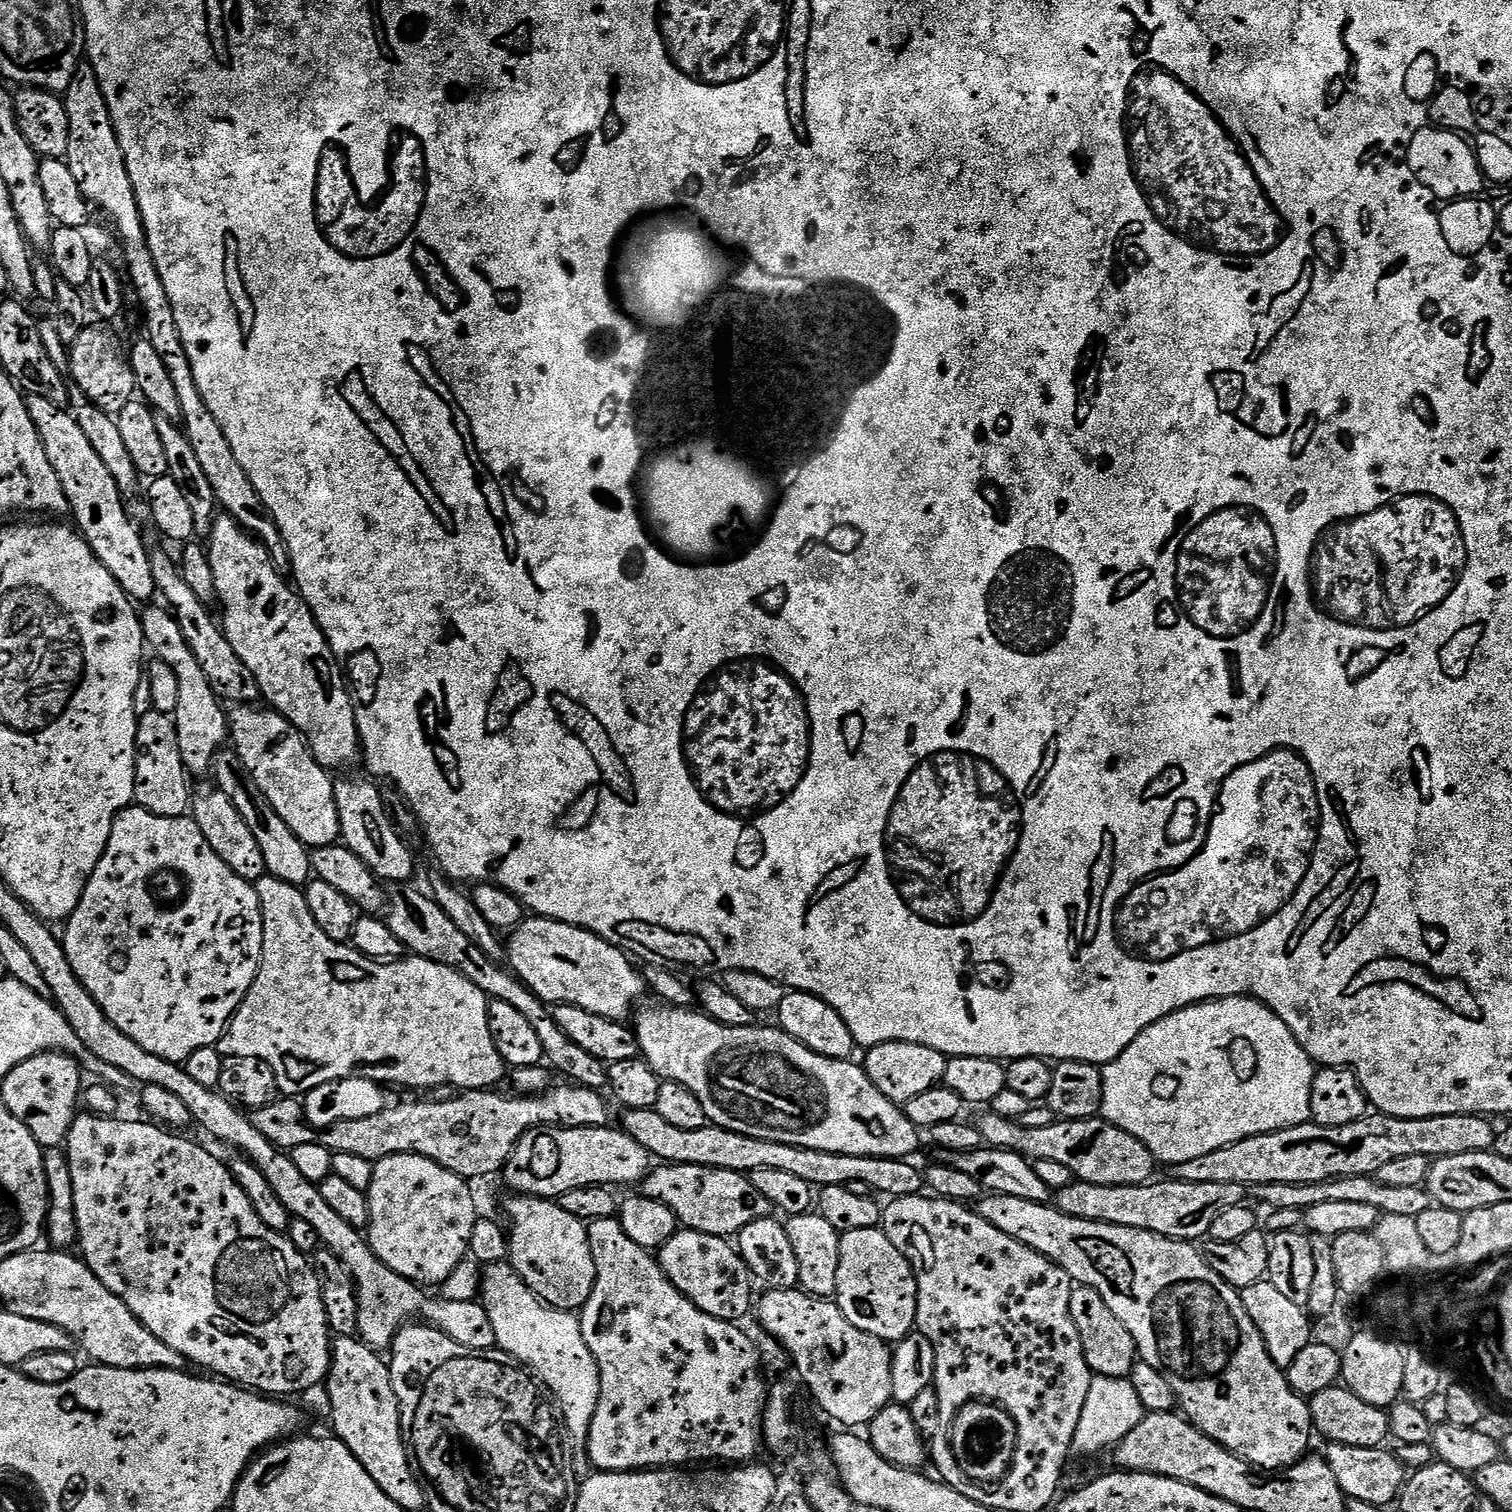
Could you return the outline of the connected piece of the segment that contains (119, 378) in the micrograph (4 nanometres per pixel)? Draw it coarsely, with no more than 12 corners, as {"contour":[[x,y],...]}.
{"contour":[[116,322],[85,325],[75,383],[116,416],[137,395],[130,340]]}

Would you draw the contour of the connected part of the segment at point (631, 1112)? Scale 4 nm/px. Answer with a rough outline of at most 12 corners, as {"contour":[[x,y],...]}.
{"contour":[[651,1108],[623,1113],[666,1164],[751,1174],[790,1170],[825,1188],[919,1196],[904,1158],[830,1154],[709,1126],[682,1130]]}

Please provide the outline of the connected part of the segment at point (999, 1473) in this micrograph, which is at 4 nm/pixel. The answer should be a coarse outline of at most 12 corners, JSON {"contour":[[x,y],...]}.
{"contour":[[972,1401],[949,1430],[965,1478],[1008,1472],[1017,1424],[1005,1408]]}

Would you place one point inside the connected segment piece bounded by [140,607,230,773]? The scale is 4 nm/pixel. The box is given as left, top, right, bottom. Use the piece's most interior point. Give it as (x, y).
(202, 724)

